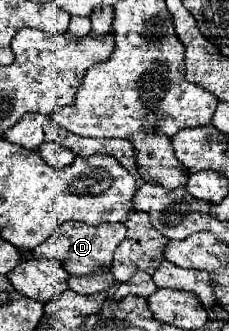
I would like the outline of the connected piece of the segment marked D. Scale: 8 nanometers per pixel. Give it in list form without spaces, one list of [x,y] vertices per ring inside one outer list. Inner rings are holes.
[[[66,222],[62,228],[58,228],[50,238],[46,238],[40,246],[32,250],[32,258],[42,260],[42,258],[54,258],[60,260],[68,274],[74,276],[84,276],[88,272],[102,270],[112,264],[112,254],[116,246],[124,240],[126,236],[126,226],[124,224],[100,224],[100,226],[90,226],[84,222]]]

